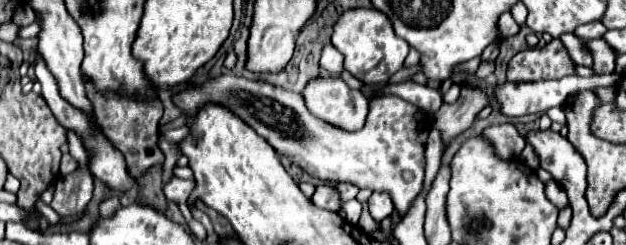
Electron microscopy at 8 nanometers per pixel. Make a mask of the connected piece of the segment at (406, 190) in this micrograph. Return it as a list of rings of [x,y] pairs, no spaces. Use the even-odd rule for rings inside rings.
[[[234,74],[218,76],[198,88],[188,88],[174,96],[174,104],[182,108],[188,118],[192,118],[198,112],[198,108],[206,102],[218,102],[234,110],[234,114],[238,114],[248,126],[252,126],[262,138],[266,138],[278,154],[284,154],[292,164],[300,166],[304,172],[312,174],[314,178],[328,180],[328,182],[348,182],[358,186],[360,190],[370,188],[372,192],[388,192],[394,202],[394,210],[400,218],[406,216],[412,202],[422,194],[424,168],[426,168],[424,152],[426,152],[426,140],[432,128],[432,122],[426,122],[428,116],[422,108],[416,108],[406,100],[400,100],[400,98],[370,100],[370,114],[366,118],[364,128],[358,132],[346,132],[346,130],[338,130],[338,126],[330,126],[328,122],[314,118],[314,114],[310,114],[310,110],[306,108],[302,94],[288,92],[284,88],[274,88],[266,82],[252,82]]]

